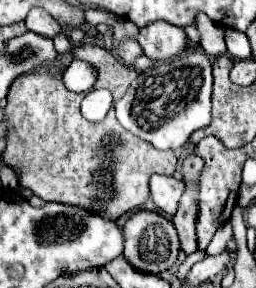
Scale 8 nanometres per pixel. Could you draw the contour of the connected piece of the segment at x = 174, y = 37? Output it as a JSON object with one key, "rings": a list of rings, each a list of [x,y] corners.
{"rings":[[[151,22],[139,30],[137,42],[151,60],[169,60],[179,56],[187,48],[187,34],[169,22]]]}

